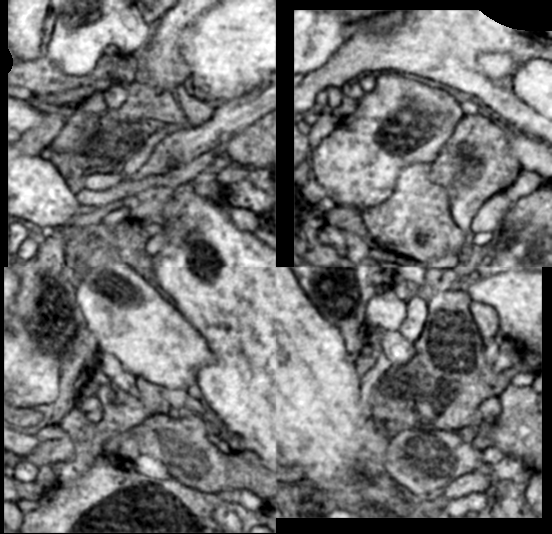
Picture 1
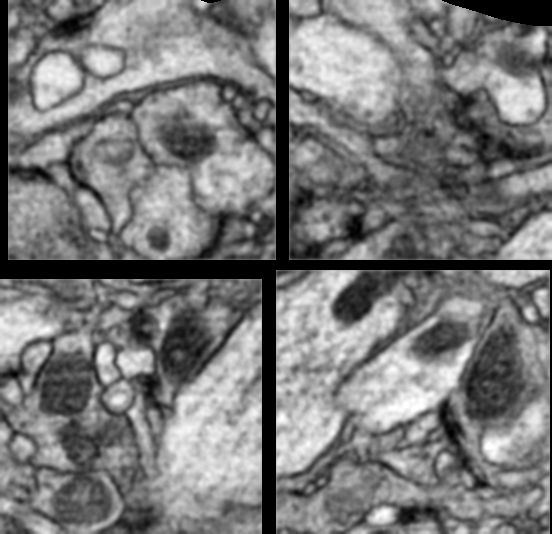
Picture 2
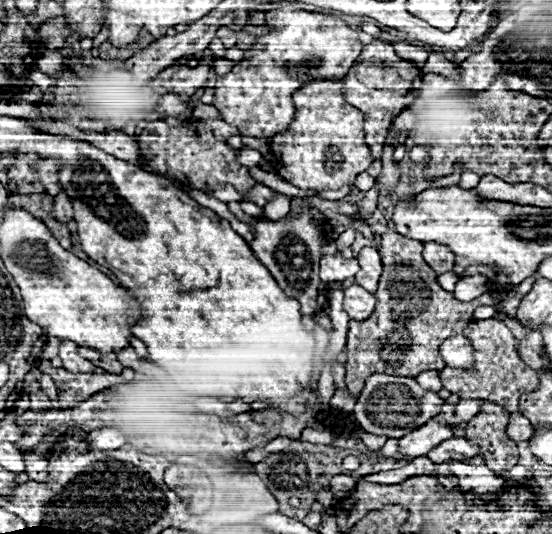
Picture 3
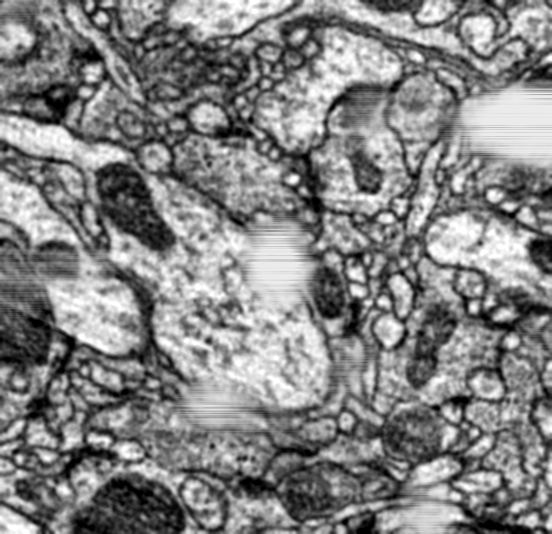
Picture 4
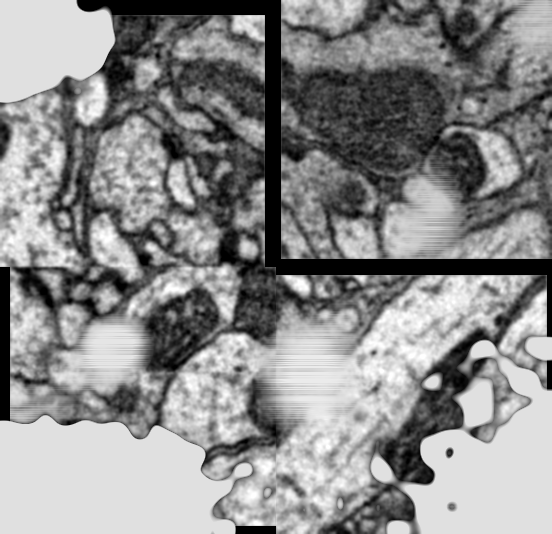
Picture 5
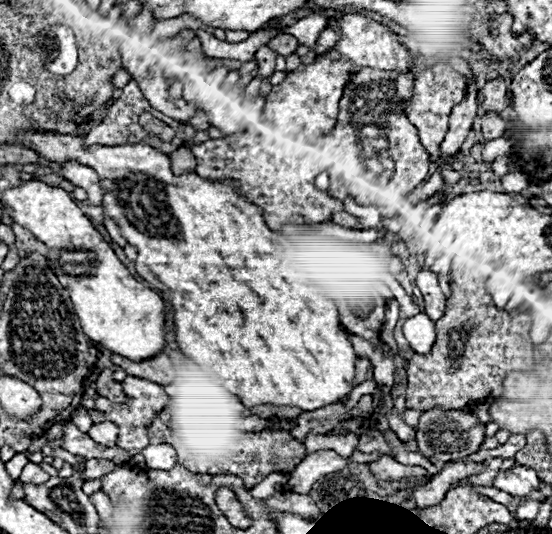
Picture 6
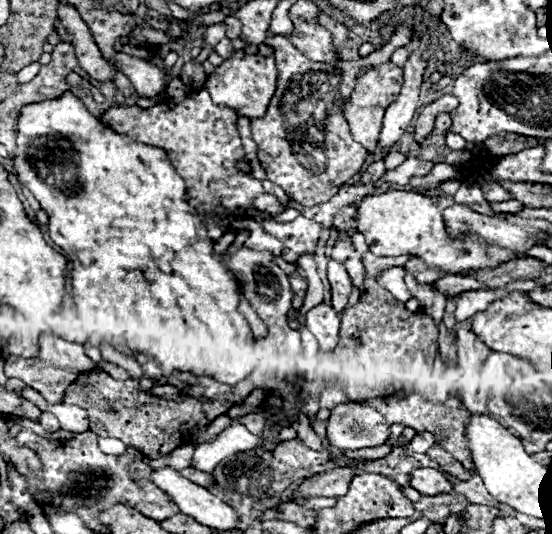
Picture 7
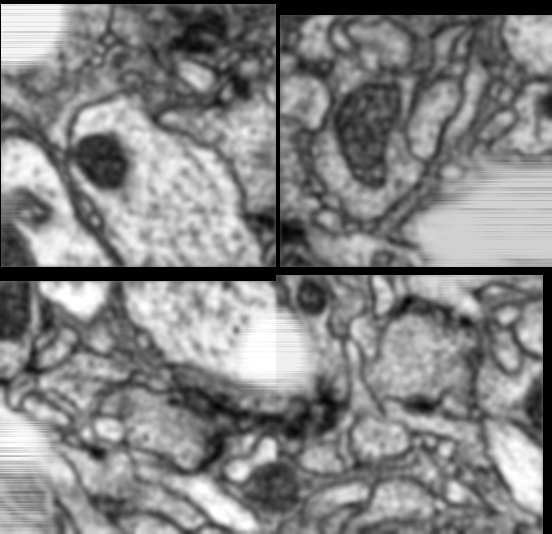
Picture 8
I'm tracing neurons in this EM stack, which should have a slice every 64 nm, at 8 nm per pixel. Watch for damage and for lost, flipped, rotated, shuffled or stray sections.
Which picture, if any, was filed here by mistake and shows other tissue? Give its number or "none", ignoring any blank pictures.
5

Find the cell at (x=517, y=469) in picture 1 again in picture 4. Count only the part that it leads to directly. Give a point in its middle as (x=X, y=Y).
(x=482, y=446)

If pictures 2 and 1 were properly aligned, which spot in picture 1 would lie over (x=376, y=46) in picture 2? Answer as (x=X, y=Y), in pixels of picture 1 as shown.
(x=222, y=12)

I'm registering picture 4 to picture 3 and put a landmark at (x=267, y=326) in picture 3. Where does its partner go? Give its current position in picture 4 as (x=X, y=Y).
(x=294, y=347)

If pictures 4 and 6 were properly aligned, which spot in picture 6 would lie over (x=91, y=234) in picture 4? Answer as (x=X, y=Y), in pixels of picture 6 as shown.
(x=119, y=241)

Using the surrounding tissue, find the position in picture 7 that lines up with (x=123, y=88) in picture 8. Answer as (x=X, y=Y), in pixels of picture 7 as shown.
(x=68, y=86)

